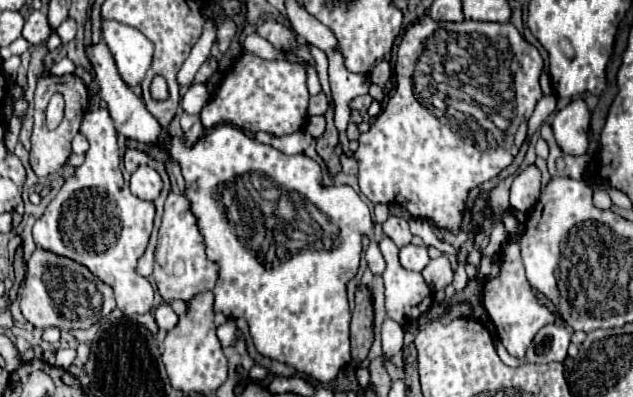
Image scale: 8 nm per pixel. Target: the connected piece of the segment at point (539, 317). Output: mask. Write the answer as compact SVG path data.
M508 238L502 246L502 252L498 256L500 262L500 274L496 278L490 278L482 284L482 296L484 296L484 308L488 312L488 316L492 318L498 338L504 344L504 348L508 350L510 356L522 358L532 342L532 338L536 336L536 332L546 326L546 324L558 324L564 326L564 320L560 316L556 316L554 312L550 312L548 306L544 306L538 296L534 294L534 288L530 286L530 282L524 276L524 266L522 266L522 258L520 258L520 246L516 238Z

